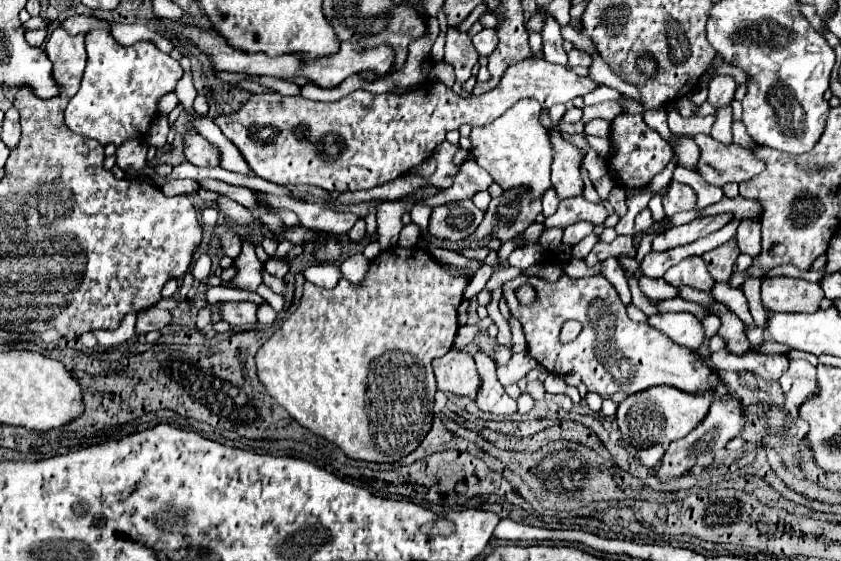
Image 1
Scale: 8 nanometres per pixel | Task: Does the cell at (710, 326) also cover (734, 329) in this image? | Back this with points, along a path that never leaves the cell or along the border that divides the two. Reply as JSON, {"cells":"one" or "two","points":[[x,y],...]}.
{"cells":"two","points":[[708,314],[714,314],[715,316],[718,316],[721,319],[721,328],[719,328],[719,332],[717,332],[717,335]]}

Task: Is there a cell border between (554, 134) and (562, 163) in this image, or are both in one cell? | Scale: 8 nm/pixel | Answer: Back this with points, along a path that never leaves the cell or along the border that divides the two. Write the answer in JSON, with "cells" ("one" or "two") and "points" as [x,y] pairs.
{"cells":"one","points":[[564,149]]}

